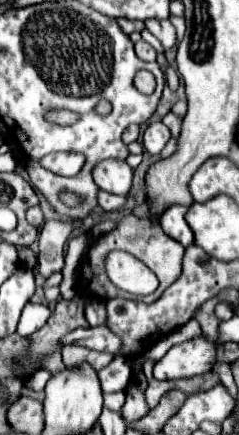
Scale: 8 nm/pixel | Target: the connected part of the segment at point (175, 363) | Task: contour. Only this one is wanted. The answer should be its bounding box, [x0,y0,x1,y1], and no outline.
[154,337,216,381]

